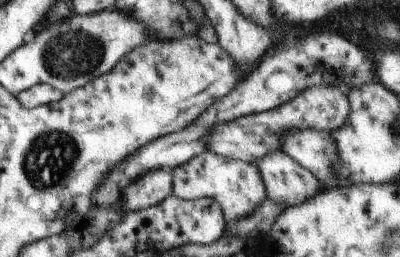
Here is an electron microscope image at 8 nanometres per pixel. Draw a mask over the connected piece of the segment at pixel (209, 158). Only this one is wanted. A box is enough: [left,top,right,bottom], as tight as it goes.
[171,151,267,226]

